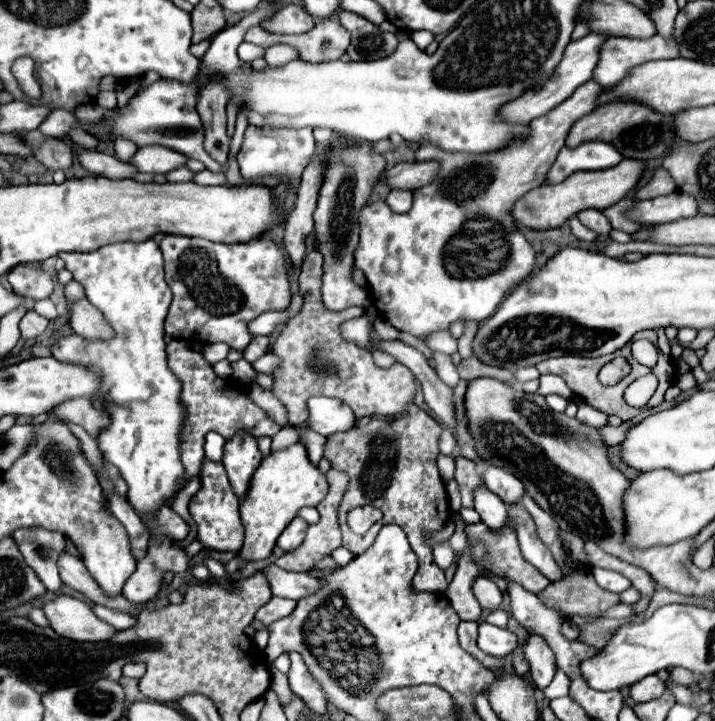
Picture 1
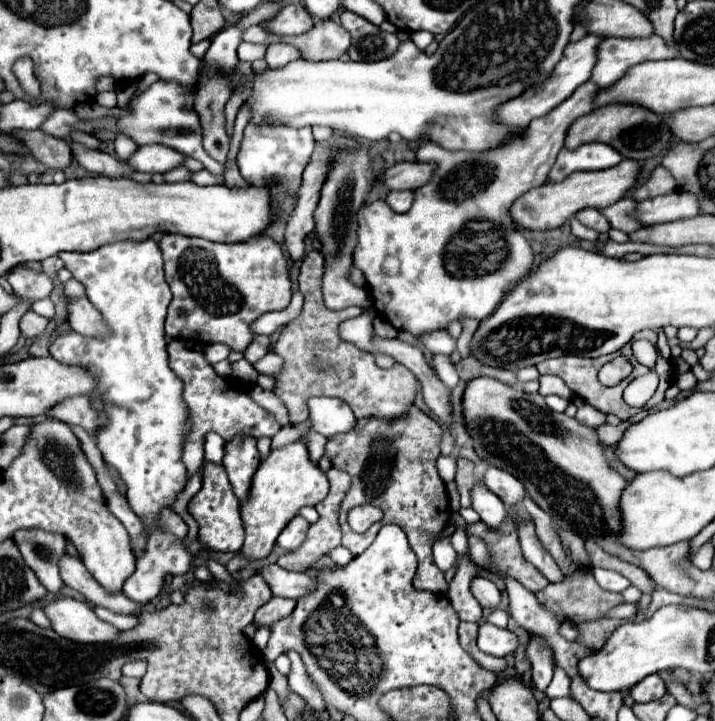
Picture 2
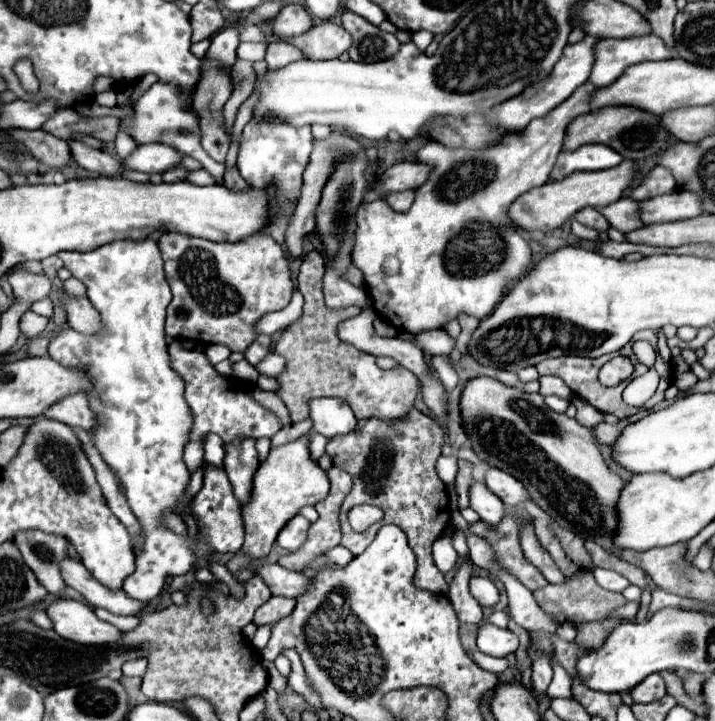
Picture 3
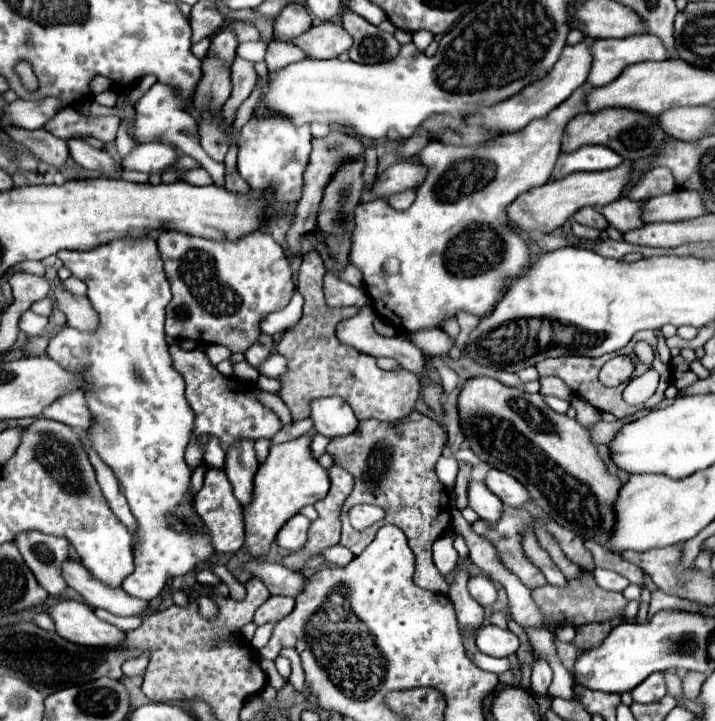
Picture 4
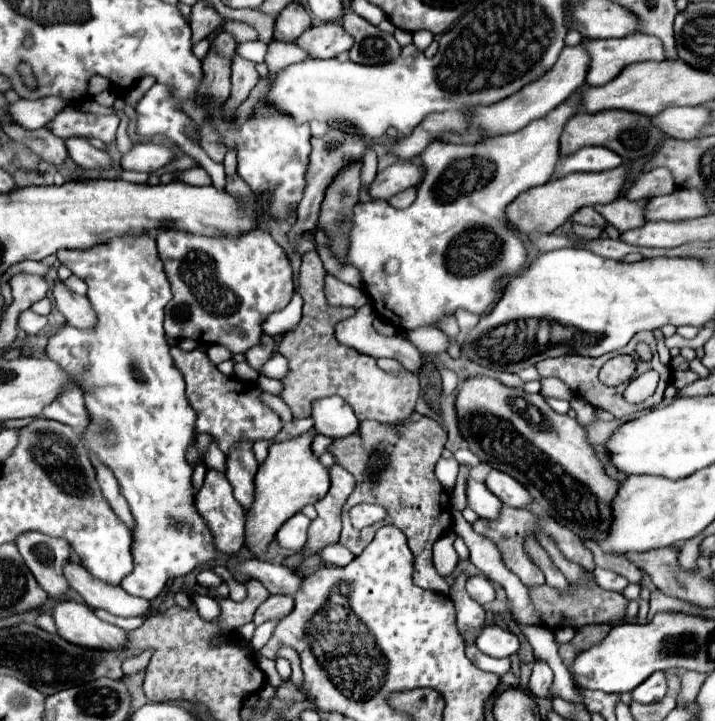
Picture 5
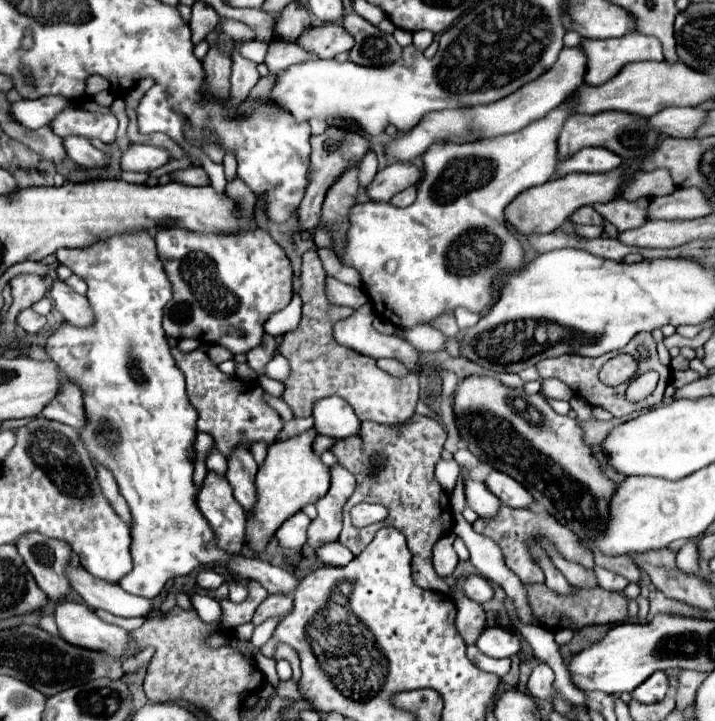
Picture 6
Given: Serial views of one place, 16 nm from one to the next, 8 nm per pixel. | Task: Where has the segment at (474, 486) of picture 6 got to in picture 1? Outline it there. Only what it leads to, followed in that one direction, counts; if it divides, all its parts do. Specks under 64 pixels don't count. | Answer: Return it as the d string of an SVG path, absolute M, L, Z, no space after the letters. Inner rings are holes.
M484 484L480 488L476 488L474 510L480 514L482 522L488 524L488 528L492 528L492 530L498 530L508 518L506 504L496 494L488 492L488 488L484 488Z

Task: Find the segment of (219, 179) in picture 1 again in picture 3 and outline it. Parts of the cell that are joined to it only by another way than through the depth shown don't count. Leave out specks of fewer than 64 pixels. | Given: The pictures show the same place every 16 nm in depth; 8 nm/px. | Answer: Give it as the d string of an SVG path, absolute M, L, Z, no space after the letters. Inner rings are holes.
M204 168L188 172L186 180L188 180L188 182L192 182L192 184L198 184L198 186L206 186L206 184L212 184L212 182L214 182L214 178L212 178Z

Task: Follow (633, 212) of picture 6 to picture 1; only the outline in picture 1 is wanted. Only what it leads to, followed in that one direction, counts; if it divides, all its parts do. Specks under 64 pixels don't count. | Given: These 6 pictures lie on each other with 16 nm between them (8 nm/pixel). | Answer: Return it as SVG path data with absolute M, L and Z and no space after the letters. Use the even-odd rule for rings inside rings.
M626 197L620 200L620 202L616 202L616 204L608 206L608 210L604 208L604 216L610 220L612 228L632 234L632 232L638 230L638 228L634 228L634 220L630 220L630 218L626 216L626 214L632 210L632 206L634 206L634 200Z

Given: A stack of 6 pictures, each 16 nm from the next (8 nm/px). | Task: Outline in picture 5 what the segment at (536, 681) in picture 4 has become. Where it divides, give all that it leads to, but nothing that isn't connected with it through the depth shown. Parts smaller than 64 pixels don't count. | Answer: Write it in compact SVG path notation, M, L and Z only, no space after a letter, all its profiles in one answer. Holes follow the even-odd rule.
M538 662L532 670L530 682L528 682L528 690L532 696L536 698L546 698L546 700L554 700L556 696L552 694L552 682L554 682L554 674L550 670L550 666L546 662Z

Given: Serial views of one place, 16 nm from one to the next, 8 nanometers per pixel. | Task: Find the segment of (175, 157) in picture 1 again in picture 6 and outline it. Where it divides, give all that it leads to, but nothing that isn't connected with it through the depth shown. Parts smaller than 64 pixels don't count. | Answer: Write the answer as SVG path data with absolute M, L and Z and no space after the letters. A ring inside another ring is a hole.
M132 144L120 158L120 166L126 172L150 172L154 168L164 166L170 160L170 154L162 148Z

